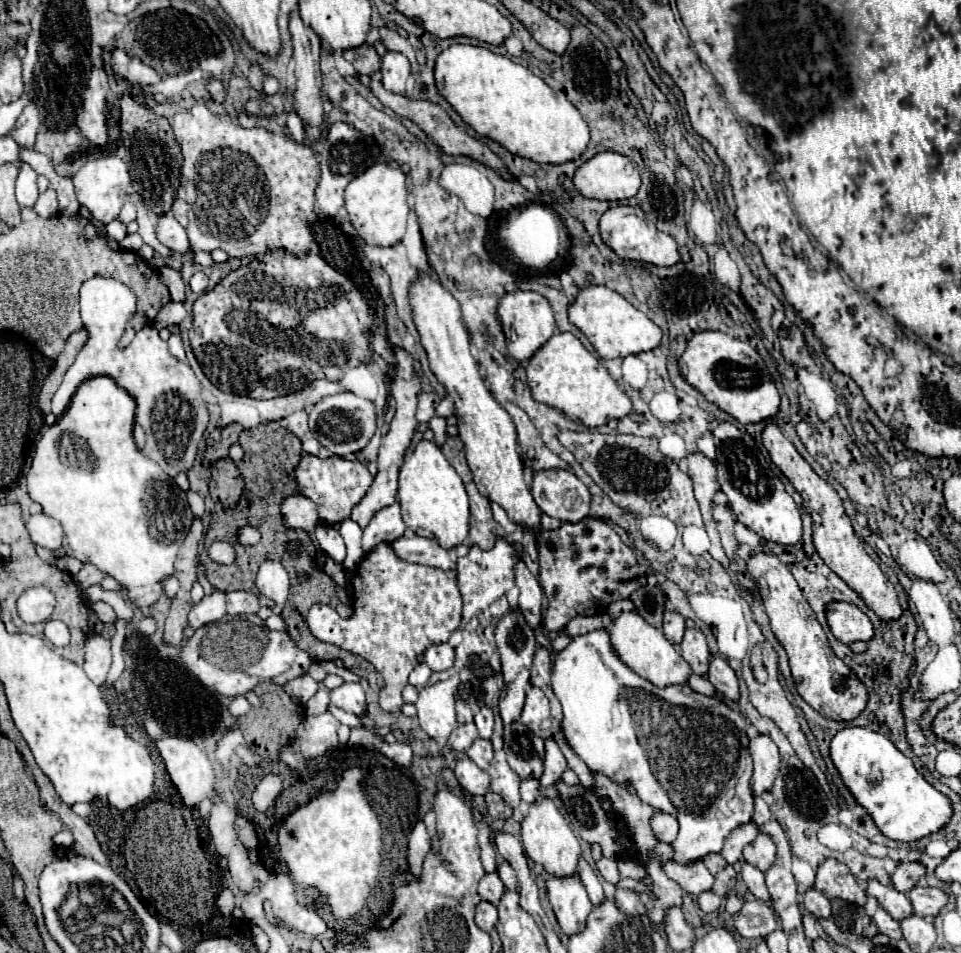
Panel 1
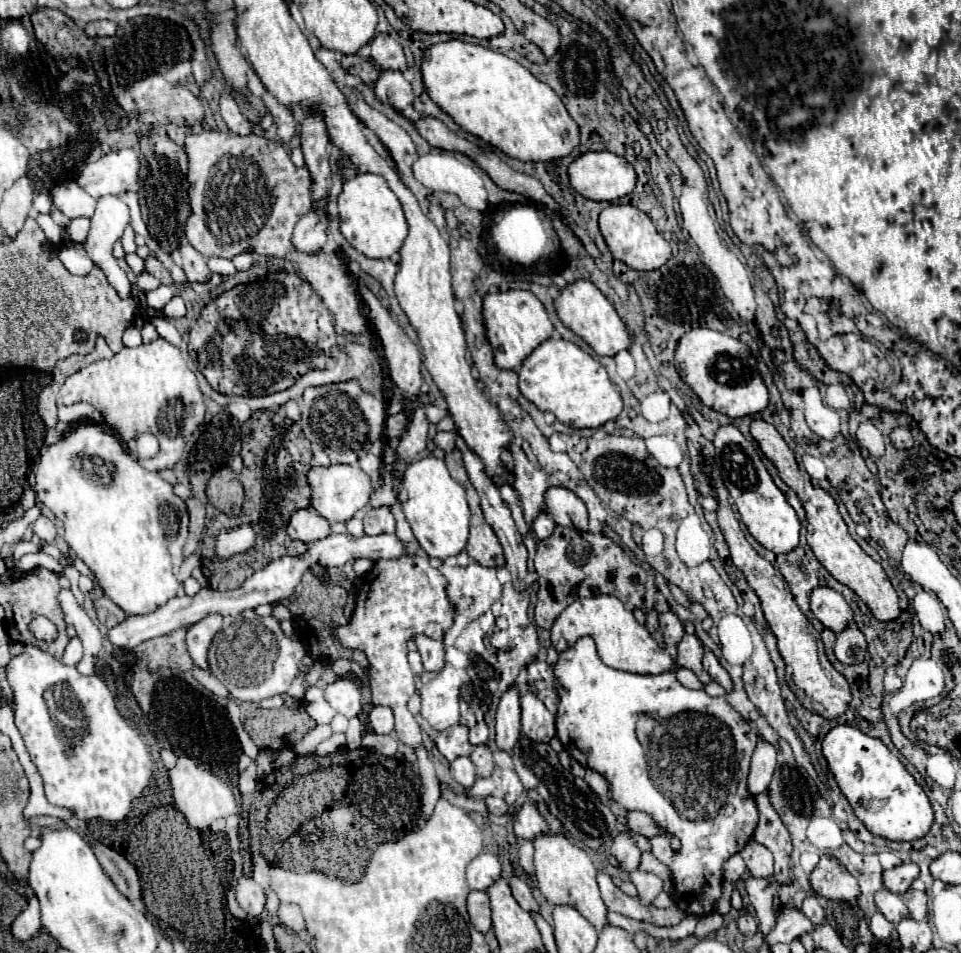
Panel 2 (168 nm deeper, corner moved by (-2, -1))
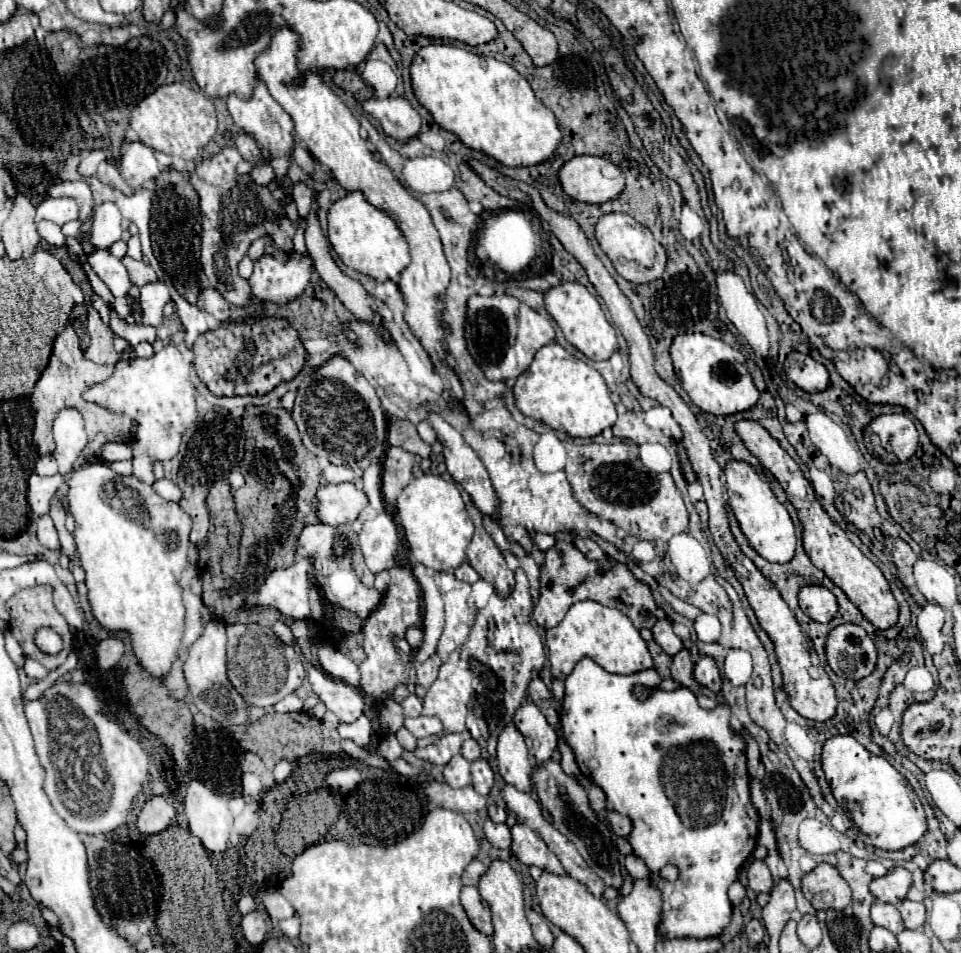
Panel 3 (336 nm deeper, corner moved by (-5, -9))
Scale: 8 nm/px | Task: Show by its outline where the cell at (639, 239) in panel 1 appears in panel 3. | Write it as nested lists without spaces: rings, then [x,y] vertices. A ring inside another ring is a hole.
[[[608,213],[602,215],[596,223],[596,239],[602,247],[602,251],[610,257],[616,271],[632,281],[632,283],[650,283],[654,279],[660,279],[666,269],[666,249],[652,237],[650,229],[638,223],[634,217],[626,213]]]

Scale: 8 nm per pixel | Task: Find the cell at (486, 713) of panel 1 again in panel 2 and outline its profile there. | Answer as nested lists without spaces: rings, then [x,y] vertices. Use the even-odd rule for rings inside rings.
[[[477,723],[475,727],[469,729],[469,743],[471,743],[471,745],[487,743],[487,735],[489,735],[487,725],[485,725],[485,723]]]

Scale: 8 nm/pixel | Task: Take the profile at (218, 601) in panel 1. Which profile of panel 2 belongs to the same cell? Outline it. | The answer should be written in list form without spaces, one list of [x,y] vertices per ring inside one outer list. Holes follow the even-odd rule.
[[[209,615],[187,629],[187,651],[193,659],[193,665],[203,671],[209,671],[207,653],[213,637],[221,629],[221,619],[223,619],[221,615]]]

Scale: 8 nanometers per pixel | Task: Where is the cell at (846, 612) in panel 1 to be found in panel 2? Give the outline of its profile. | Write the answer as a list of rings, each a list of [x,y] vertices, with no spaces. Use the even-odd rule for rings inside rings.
[[[815,587],[809,595],[809,607],[813,615],[835,633],[855,625],[849,603],[831,587]]]

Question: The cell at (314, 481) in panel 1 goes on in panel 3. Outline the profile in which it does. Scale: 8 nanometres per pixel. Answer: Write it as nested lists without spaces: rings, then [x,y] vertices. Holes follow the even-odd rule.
[[[354,483],[324,485],[318,489],[316,497],[318,497],[318,519],[334,527],[358,519],[362,509],[368,505],[366,493],[358,489]]]

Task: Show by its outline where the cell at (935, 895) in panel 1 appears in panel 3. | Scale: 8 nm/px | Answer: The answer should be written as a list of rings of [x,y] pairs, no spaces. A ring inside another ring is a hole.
[[[906,899],[906,901],[902,901],[898,911],[902,913],[906,929],[920,929],[924,925],[924,921],[926,921],[926,907],[924,907],[924,903],[916,903],[916,901]]]

